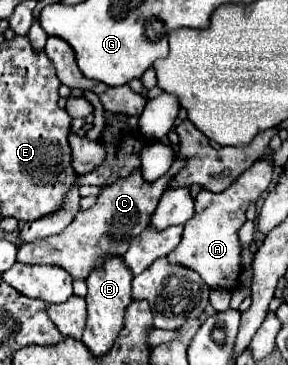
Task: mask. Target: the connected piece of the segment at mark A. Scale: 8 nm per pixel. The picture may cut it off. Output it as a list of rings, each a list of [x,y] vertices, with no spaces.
[[[256,161],[242,177],[220,193],[202,189],[196,195],[196,211],[190,221],[184,223],[184,233],[178,249],[168,255],[170,263],[180,263],[202,275],[210,287],[236,287],[240,275],[240,243],[238,229],[246,223],[246,209],[268,189],[272,181],[272,165],[268,161]]]

